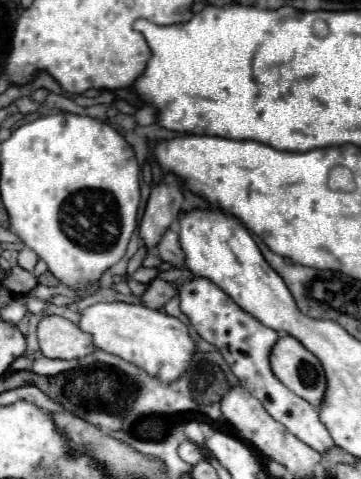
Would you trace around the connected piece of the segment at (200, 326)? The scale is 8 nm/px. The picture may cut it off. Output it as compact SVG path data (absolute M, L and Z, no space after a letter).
M195 277L193 281L181 285L179 299L181 299L179 307L189 317L195 331L205 341L215 345L219 351L227 351L221 355L225 357L233 375L253 397L257 397L263 403L263 407L275 421L283 423L295 437L299 437L303 443L311 445L319 453L325 453L327 449L333 447L333 439L329 431L325 429L325 425L321 423L319 411L313 405L309 405L305 399L289 391L271 371L269 353L279 339L277 331L265 327L261 321L245 313L225 291L221 291L215 283L203 277Z

